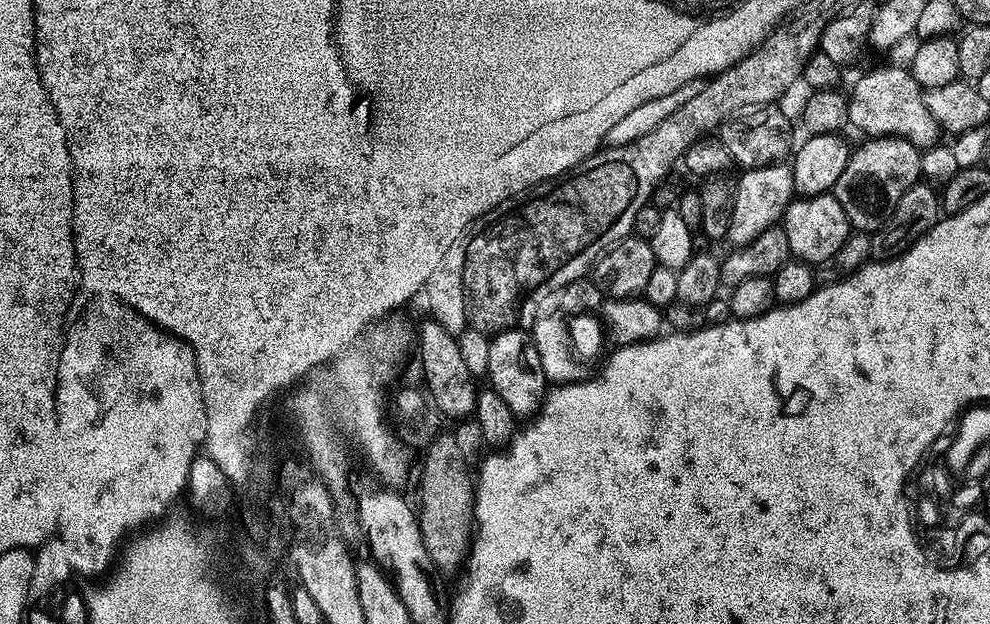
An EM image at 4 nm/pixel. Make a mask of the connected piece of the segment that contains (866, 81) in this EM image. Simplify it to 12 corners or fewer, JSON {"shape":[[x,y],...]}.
{"shape":[[907,67],[853,82],[848,124],[921,150],[942,130]]}

